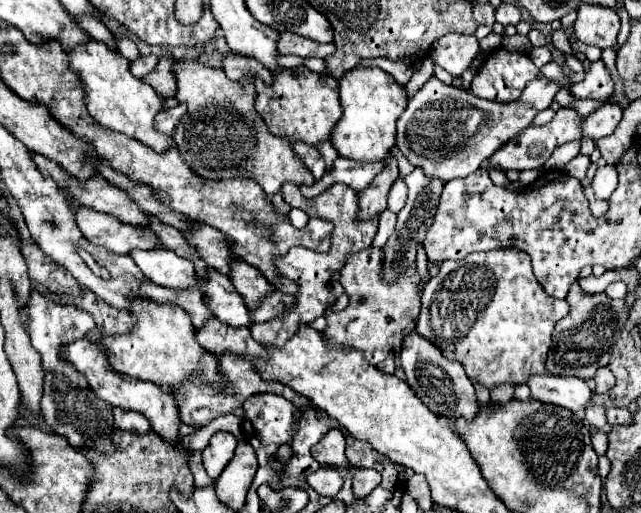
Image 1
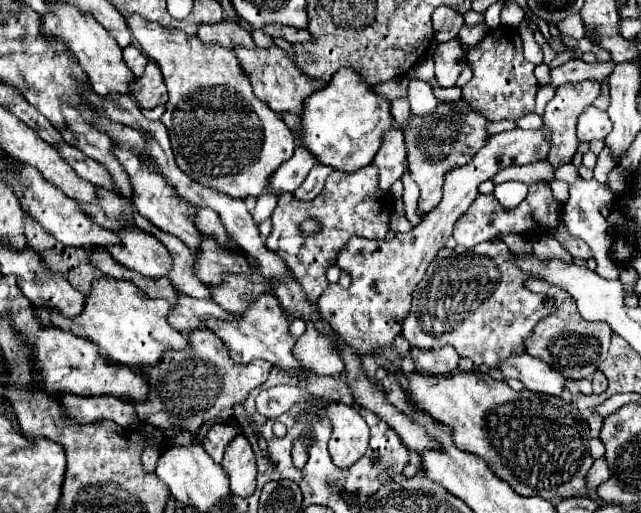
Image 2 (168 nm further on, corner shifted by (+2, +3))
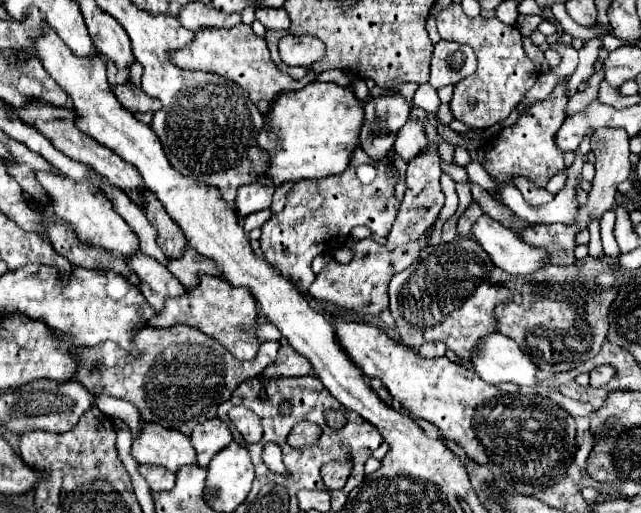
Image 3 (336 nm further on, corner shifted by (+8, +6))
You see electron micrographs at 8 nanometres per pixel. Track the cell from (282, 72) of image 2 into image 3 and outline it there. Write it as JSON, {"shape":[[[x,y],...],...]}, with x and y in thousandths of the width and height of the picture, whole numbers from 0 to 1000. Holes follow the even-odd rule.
{"shape":[[[367,49],[360,57],[307,57],[301,80],[285,92],[276,96],[264,107],[264,119],[270,127],[276,127],[279,135],[295,135],[295,138],[320,138],[320,142],[335,142],[345,146],[363,162],[370,162],[373,170],[379,170],[395,201],[404,201],[407,193],[417,197],[429,197],[429,189],[435,189],[445,177],[457,177],[466,170],[476,170],[488,158],[495,158],[491,142],[479,142],[473,154],[457,154],[448,142],[438,142],[432,135],[432,127],[423,119],[420,111],[420,96],[413,76],[401,72],[388,49]]]}

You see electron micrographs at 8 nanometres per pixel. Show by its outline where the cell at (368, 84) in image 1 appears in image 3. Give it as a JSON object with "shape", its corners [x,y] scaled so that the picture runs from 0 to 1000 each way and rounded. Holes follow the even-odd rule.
{"shape":[[[491,158],[473,173],[438,181],[423,201],[413,248],[401,263],[404,287],[420,298],[410,361],[438,365],[445,357],[495,353],[535,337],[560,279],[560,244],[566,244],[566,205],[544,170]]]}

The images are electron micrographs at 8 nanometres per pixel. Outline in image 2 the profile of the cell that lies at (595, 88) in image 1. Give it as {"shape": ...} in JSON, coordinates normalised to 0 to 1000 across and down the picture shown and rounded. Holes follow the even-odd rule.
{"shape":[[[913,156],[906,164],[881,164],[875,172],[869,172],[863,195],[853,203],[850,222],[847,222],[847,250],[856,257],[856,269],[863,273],[863,288],[853,304],[853,312],[863,320],[863,327],[891,316],[891,308],[900,296],[903,273],[897,261],[897,242],[900,242],[900,226],[925,203],[925,195],[938,183],[938,160],[931,156]]]}

